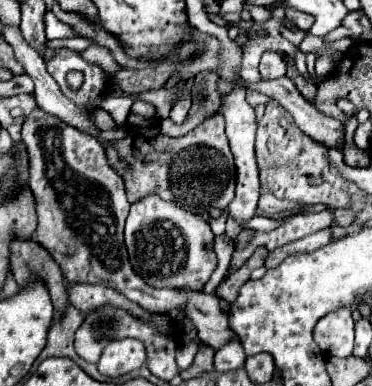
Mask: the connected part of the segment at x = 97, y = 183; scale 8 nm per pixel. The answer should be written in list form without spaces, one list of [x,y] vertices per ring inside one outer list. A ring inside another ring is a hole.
[[[35,108],[23,124],[23,142],[29,154],[29,188],[37,200],[39,224],[35,230],[35,240],[41,242],[51,252],[55,262],[61,266],[63,278],[69,286],[71,284],[113,284],[111,288],[125,294],[131,302],[139,304],[147,312],[155,312],[155,314],[169,314],[171,310],[185,308],[185,316],[195,324],[199,338],[215,350],[221,348],[231,338],[231,332],[227,328],[227,320],[217,296],[205,294],[205,292],[191,292],[191,290],[155,290],[149,284],[143,284],[139,276],[135,276],[123,242],[123,226],[129,214],[129,202],[125,196],[123,180],[115,172],[115,168],[111,168],[107,160],[107,152],[101,146],[101,142],[95,140],[95,136],[89,136],[73,126],[67,126],[57,116],[51,116],[41,108]]]

